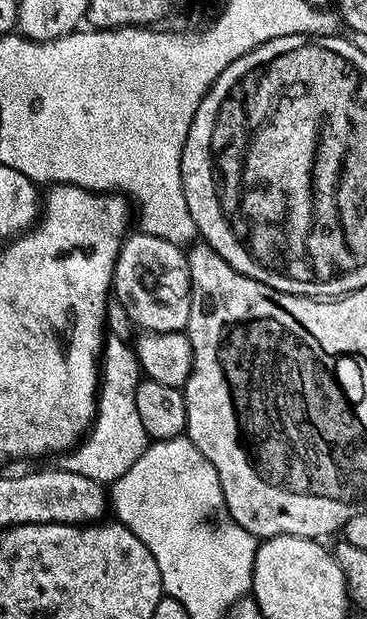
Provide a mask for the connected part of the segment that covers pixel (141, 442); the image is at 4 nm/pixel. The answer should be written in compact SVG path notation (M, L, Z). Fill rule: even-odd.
M108 336L104 340L101 354L101 380L95 420L82 440L62 458L62 468L100 483L113 483L121 479L121 475L125 475L125 471L129 471L137 459L141 459L149 438L141 423L141 415L137 415L135 392L140 380L139 357L134 348L130 344L126 345L119 337Z

